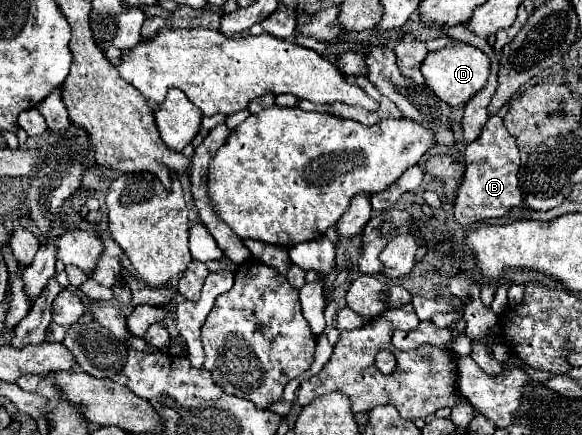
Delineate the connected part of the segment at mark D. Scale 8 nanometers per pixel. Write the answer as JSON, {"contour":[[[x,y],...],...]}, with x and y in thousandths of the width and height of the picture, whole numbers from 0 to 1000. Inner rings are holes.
{"contour":[[[782,97],[778,106],[758,110],[751,120],[737,120],[723,147],[723,170],[730,175],[730,193],[771,244],[799,244],[823,207],[833,202],[840,179],[840,133],[823,110],[796,97]]]}

